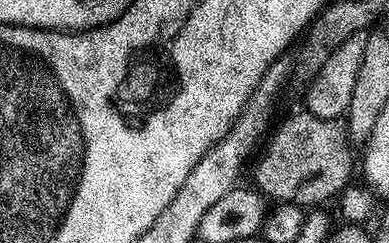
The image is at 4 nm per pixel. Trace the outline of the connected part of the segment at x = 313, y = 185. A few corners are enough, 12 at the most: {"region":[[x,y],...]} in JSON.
{"region":[[301,109],[261,156],[252,186],[304,209],[353,175],[344,122]]}

